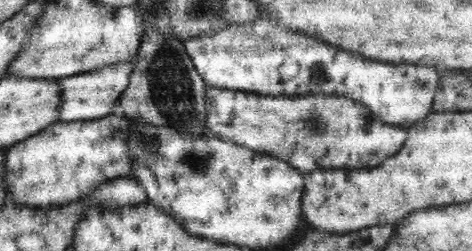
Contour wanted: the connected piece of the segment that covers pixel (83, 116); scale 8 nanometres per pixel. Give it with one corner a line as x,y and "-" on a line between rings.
134,62
113,63
111,66
97,67
85,74
61,78
59,86
62,94
57,121
84,122
85,120
96,120
112,113
111,107
117,103
120,95
129,86
133,68

